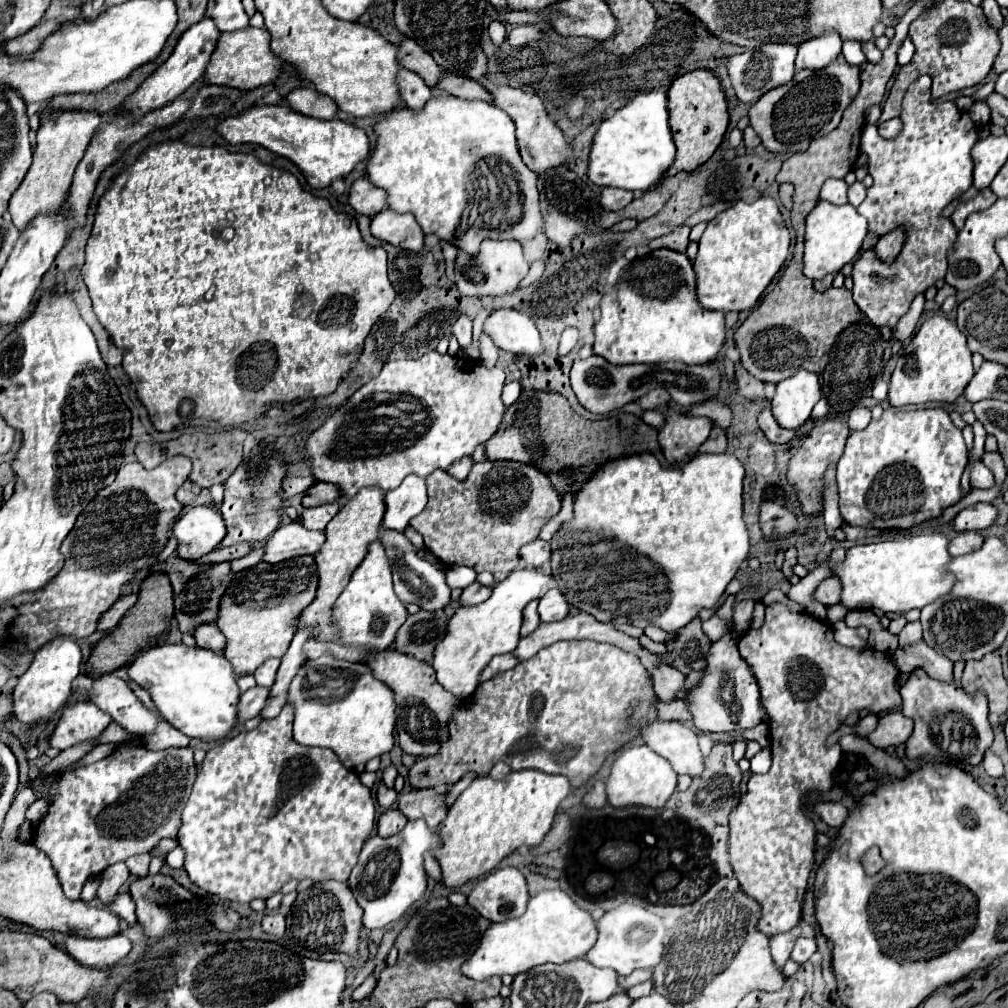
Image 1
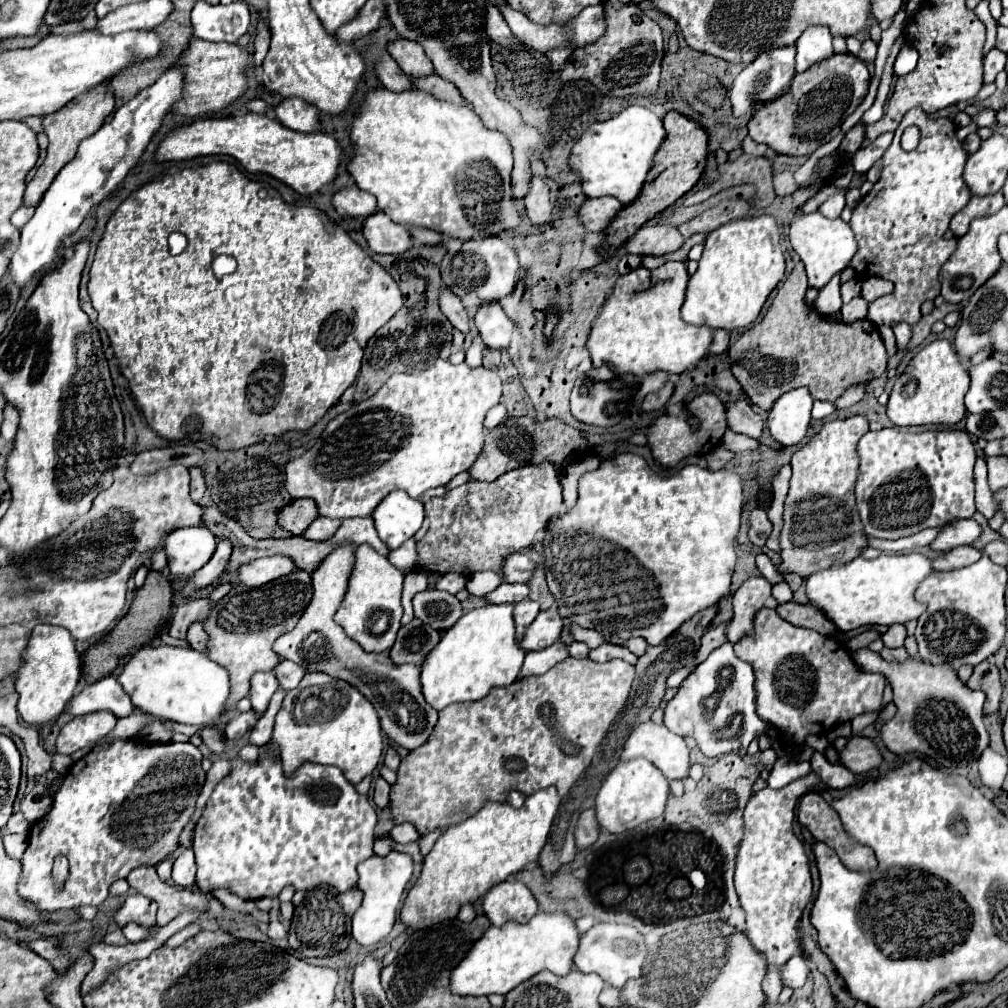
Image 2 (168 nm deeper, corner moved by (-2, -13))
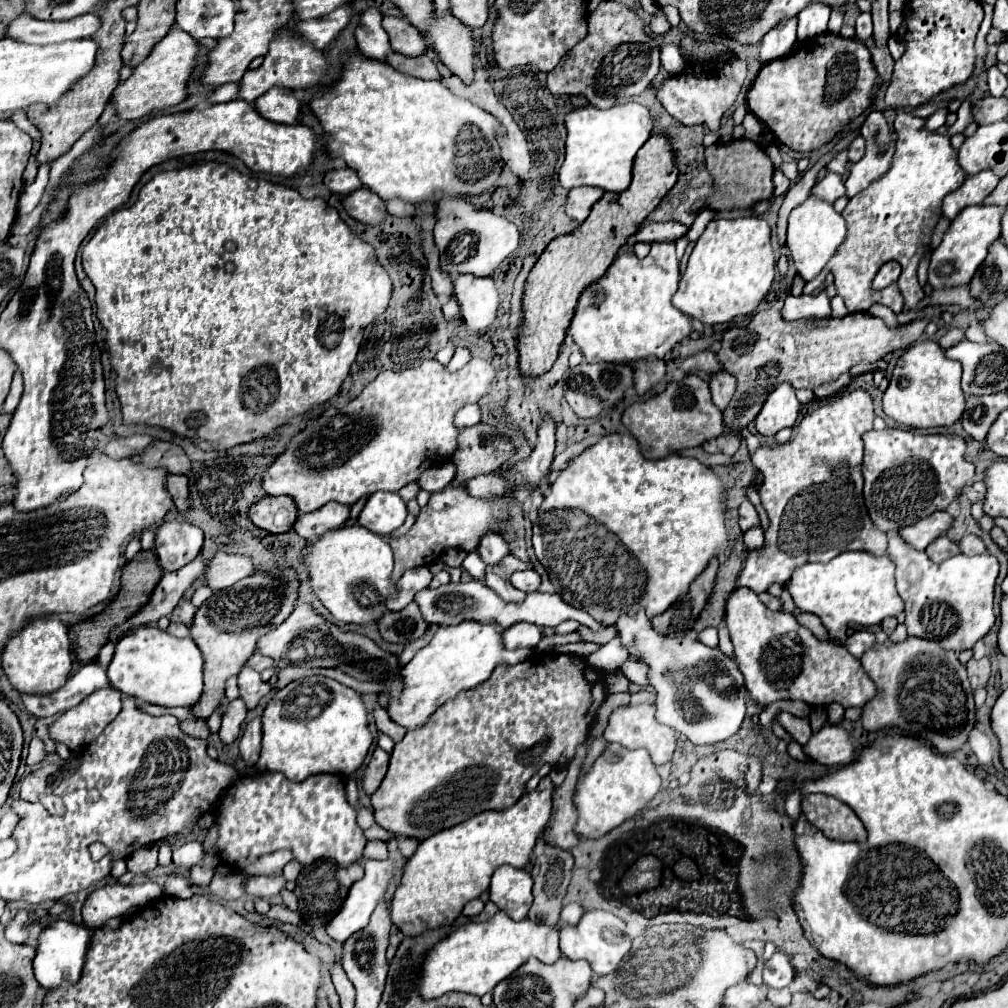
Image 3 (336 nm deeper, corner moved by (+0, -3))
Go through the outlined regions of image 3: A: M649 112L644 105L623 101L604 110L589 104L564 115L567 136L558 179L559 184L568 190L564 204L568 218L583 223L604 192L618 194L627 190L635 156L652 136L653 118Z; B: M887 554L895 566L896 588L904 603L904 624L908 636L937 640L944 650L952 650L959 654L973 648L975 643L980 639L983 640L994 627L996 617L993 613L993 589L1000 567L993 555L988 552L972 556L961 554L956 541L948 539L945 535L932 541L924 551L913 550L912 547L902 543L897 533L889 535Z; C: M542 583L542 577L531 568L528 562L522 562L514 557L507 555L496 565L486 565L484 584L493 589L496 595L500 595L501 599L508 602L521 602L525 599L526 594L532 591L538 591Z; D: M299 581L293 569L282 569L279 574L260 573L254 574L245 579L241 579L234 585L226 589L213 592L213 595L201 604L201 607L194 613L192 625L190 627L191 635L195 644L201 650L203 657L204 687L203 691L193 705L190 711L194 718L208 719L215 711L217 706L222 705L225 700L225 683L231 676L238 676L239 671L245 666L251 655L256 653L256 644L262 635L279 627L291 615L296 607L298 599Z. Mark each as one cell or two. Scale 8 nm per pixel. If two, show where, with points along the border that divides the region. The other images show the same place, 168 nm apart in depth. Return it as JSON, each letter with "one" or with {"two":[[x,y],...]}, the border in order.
{"A":{"two":[[568,190],[573,186],[590,185],[597,186],[603,192]]},"B":{"two":[[924,551],[934,562],[940,562],[945,558],[960,554]]},"C":{"two":[[530,568],[517,570],[509,579],[514,587],[525,594]]},"D":"one"}

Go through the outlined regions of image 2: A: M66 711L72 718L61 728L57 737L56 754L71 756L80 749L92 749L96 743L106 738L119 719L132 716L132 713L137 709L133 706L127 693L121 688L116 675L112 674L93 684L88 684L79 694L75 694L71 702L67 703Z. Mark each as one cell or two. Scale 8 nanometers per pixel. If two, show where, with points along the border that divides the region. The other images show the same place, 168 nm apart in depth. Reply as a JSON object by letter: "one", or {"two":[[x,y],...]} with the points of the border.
{"A":{"two":[[72,717],[87,712],[109,711],[117,720]]}}

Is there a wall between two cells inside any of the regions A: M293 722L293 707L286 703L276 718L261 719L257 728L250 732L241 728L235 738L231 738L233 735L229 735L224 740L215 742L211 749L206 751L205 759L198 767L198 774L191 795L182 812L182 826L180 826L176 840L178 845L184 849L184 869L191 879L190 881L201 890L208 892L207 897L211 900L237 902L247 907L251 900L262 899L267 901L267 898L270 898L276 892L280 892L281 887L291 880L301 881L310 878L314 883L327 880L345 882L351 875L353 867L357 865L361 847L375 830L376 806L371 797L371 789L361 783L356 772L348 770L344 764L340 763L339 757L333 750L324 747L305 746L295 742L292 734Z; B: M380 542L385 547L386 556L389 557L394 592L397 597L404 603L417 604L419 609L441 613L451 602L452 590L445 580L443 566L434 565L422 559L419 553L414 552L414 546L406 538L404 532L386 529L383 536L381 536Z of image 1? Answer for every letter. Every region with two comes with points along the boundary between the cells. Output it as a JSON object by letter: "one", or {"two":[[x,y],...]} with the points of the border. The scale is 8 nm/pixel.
{"A":"one","B":"one"}

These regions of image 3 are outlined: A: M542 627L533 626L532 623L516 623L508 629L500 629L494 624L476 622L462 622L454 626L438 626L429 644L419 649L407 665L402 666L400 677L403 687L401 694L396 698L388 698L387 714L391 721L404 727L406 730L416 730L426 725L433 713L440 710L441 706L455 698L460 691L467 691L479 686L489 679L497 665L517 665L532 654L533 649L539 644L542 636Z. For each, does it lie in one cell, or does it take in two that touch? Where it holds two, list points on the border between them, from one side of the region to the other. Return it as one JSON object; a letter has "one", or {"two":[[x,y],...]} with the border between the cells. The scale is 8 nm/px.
{"A":{"two":[[502,630],[501,641],[506,648],[527,647],[532,650]]}}

